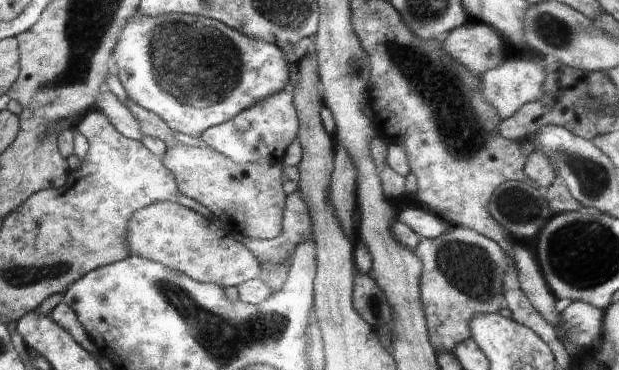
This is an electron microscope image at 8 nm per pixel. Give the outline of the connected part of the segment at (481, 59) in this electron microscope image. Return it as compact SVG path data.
M473 22L455 28L443 38L442 48L479 77L497 68L503 61L503 45L499 35L483 23Z

